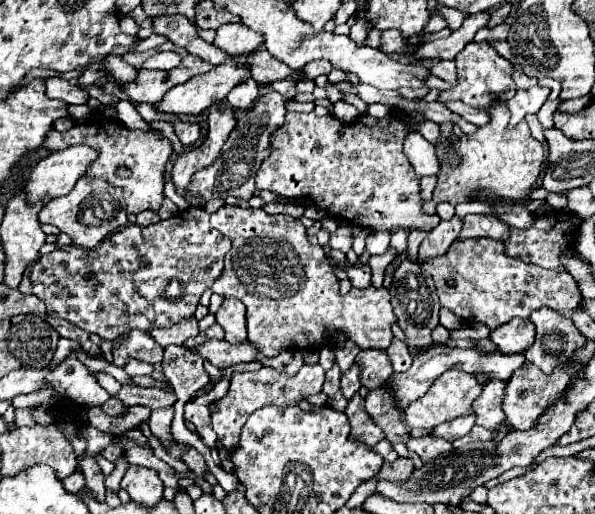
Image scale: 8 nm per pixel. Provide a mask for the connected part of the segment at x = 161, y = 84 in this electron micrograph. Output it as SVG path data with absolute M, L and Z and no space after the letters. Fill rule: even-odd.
M167 41L165 45L161 45L161 47L155 47L155 49L147 49L147 51L135 51L135 53L127 53L127 55L123 55L123 61L125 63L129 63L135 71L137 71L137 77L131 81L131 83L123 83L121 85L121 89L123 89L123 93L133 101L133 103L159 103L163 97L165 97L165 93L171 89L171 87L175 87L175 85L179 85L179 83L185 83L187 79L191 79L191 77L195 77L195 75L201 75L201 73L207 73L207 71L211 71L211 63L207 63L207 61L203 61L203 59L199 59L197 55L191 55L185 47L179 47L179 45L175 45L175 43L171 43L171 41ZM159 51L175 51L175 53L179 53L181 57L183 57L183 61L181 61L181 65L171 71L155 71L155 69L143 69L143 63L145 63L145 59L149 59L151 55L155 55L155 53L159 53Z

